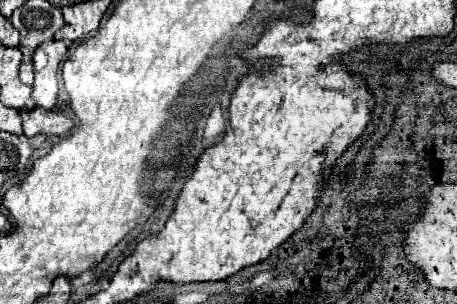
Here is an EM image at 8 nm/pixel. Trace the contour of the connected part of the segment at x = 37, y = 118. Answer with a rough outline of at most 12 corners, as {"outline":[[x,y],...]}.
{"outline":[[21,110],[25,136],[67,136],[75,126],[57,110]]}

